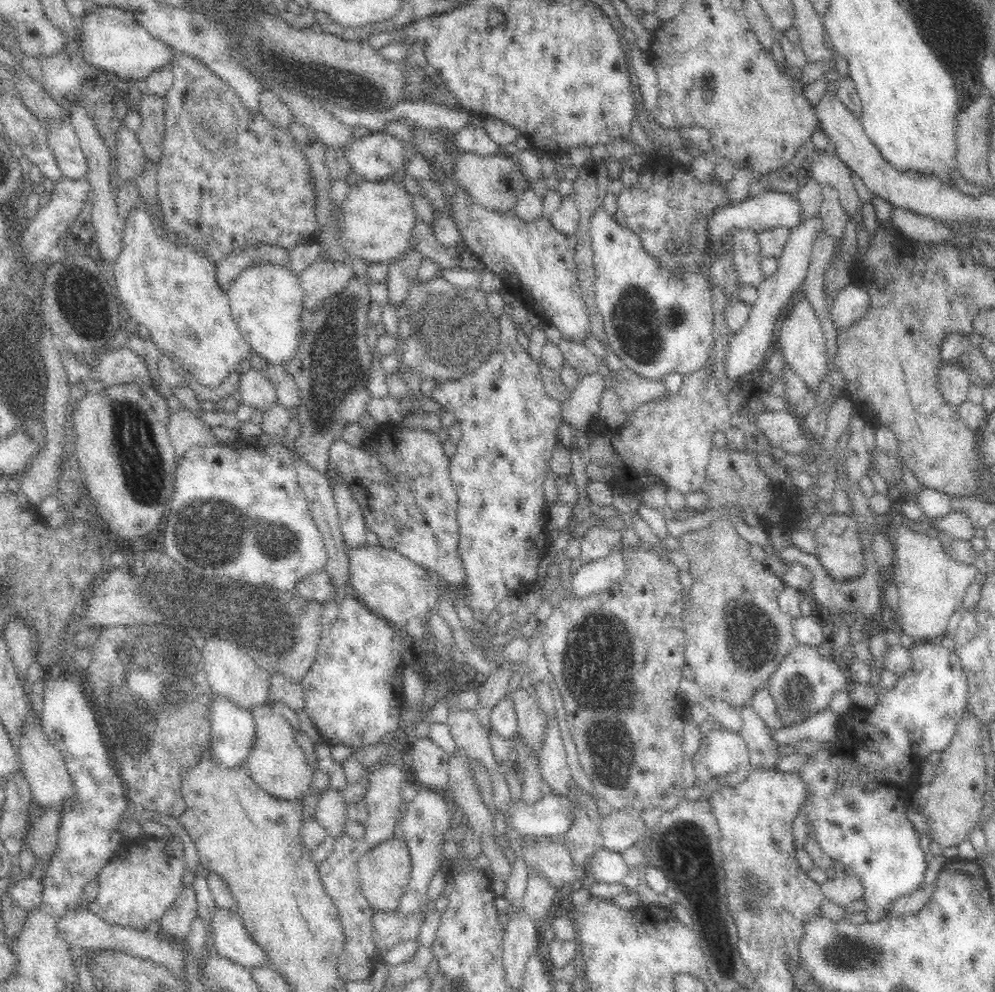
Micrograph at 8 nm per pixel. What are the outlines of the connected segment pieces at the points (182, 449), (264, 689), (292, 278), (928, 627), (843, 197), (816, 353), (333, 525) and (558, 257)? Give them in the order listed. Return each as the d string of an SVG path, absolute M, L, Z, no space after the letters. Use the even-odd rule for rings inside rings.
M187 409L170 415L168 433L175 453L176 469L190 448L213 443L212 430Z
M208 638L206 646L202 648L202 662L213 694L233 700L242 708L253 709L256 706L266 705L272 700L270 695L273 675L264 670L248 652L230 640Z
M256 262L234 278L226 293L232 318L255 354L273 365L282 364L294 356L303 336L300 332L303 288L298 274L291 271L288 265Z
M902 523L894 536L894 547L896 556L892 573L899 592L902 633L911 636L916 643L939 641L947 634L950 617L962 608L966 590L976 581L979 570L973 564L950 559L934 535L918 534Z
M831 149L817 151L810 160L811 178L820 186L830 186L836 190L840 203L847 215L855 216L862 203L850 181L849 166Z
M805 295L796 300L790 314L780 321L778 328L780 334L777 344L785 363L806 383L810 391L816 392L831 359L826 354L826 339L821 319L817 317L817 311Z
M286 442L284 448L289 450L297 475L298 485L301 486L302 494L304 495L306 501L308 501L308 506L313 519L315 520L316 527L320 530L320 533L322 533L322 539L327 552L327 560L323 569L326 573L328 573L328 577L330 577L332 590L330 590L330 598L326 598L326 600L324 600L321 604L327 605L328 603L332 603L332 605L338 605L339 607L339 604L342 603L349 594L351 594L349 586L350 573L348 570L348 548L346 547L344 536L342 535L339 514L337 508L335 507L335 500L332 496L330 488L330 479L325 473L316 471L314 468L310 467L304 459L296 453L295 444L288 444Z
M458 183L455 185L457 193L451 203L455 224L461 232L463 243L484 263L487 271L498 274L502 282L501 291L524 302L526 308L534 312L535 316L546 325L556 326L562 339L584 345L586 339L591 335L591 325L578 284L576 263L574 263L574 237L560 234L553 227L551 221L544 217L524 222L516 217L512 211L496 213L487 210L474 203L470 195L458 187Z

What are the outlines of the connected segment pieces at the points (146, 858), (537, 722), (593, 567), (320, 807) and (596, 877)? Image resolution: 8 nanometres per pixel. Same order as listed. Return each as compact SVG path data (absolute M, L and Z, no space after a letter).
M173 833L169 838L143 837L133 844L125 844L97 875L95 880L98 883L98 898L88 910L110 925L146 930L175 905L177 895L183 890L185 866L182 841Z
M535 685L528 690L520 687L509 697L515 706L517 716L517 728L522 740L528 748L532 748L538 754L542 744L542 732L546 724L546 713L541 711L536 702Z
M619 546L614 548L610 556L584 563L583 567L572 576L567 592L578 599L598 594L610 588L622 576L622 572L624 572L624 557Z
M329 788L320 794L313 818L327 830L328 836L346 839L346 822L349 818L344 813L344 797L340 791Z
M598 847L587 863L586 870L588 870L586 883L620 884L629 868L624 863L621 853Z

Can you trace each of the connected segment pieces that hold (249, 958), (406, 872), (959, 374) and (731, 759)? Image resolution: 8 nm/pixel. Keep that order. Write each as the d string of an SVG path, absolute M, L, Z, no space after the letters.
M216 907L211 916L209 935L214 941L212 948L219 956L247 968L267 965L264 950L252 941L235 911Z
M395 837L379 843L376 848L365 852L358 864L358 881L362 895L374 911L395 911L412 878L411 856L405 843Z
M943 364L939 372L940 391L946 403L959 406L967 402L967 394L971 387L969 371L957 364Z
M714 726L704 739L708 742L704 764L714 779L720 779L746 764L748 751L744 739L736 731Z

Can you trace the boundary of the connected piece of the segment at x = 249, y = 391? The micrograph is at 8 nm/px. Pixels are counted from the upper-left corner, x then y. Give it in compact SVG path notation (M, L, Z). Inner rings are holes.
M252 367L249 372L241 374L238 396L244 405L260 412L272 410L279 404L273 384L263 372Z

